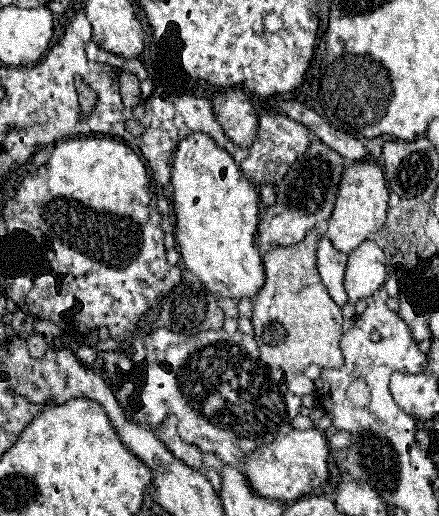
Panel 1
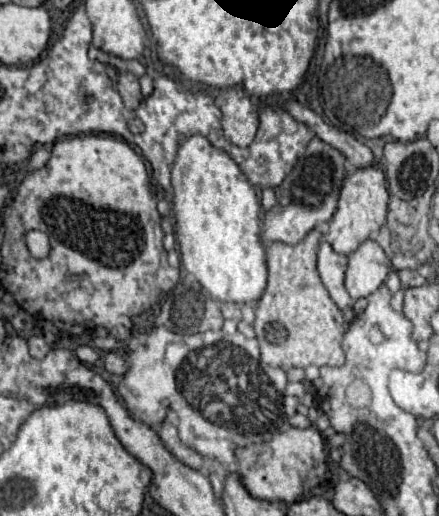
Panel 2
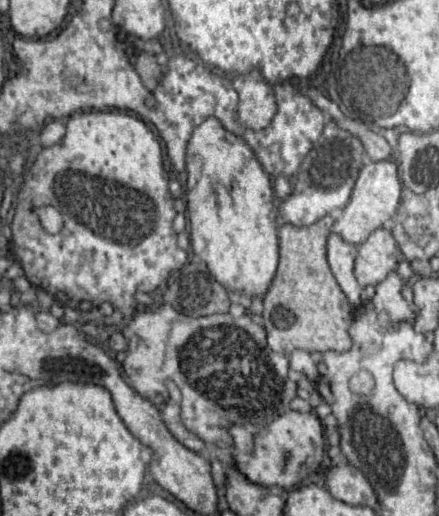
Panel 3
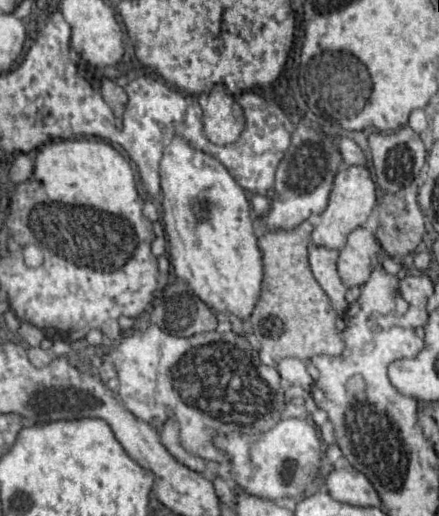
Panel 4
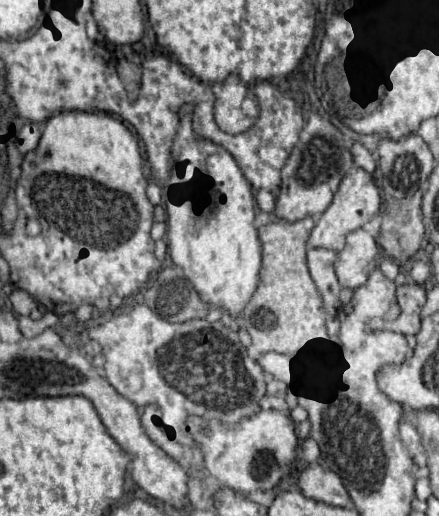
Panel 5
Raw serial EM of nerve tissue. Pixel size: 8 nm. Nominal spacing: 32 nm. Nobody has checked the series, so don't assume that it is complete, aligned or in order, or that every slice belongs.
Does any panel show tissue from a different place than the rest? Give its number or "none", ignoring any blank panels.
none

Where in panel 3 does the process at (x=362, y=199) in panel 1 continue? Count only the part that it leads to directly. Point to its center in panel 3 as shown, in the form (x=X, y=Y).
(x=376, y=197)

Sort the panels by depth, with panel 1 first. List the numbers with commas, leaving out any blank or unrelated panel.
1, 2, 3, 4, 5

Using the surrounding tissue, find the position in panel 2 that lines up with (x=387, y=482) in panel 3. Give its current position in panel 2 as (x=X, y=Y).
(x=388, y=492)

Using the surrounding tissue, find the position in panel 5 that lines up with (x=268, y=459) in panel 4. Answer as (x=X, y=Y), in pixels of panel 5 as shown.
(x=246, y=451)

